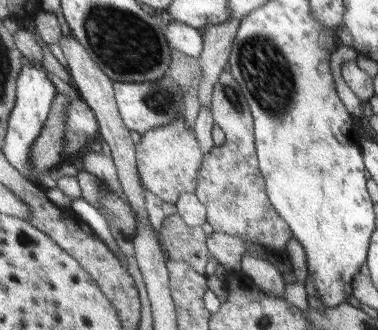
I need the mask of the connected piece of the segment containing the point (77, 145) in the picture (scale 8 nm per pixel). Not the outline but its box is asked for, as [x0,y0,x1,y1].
[62,99,97,160]

